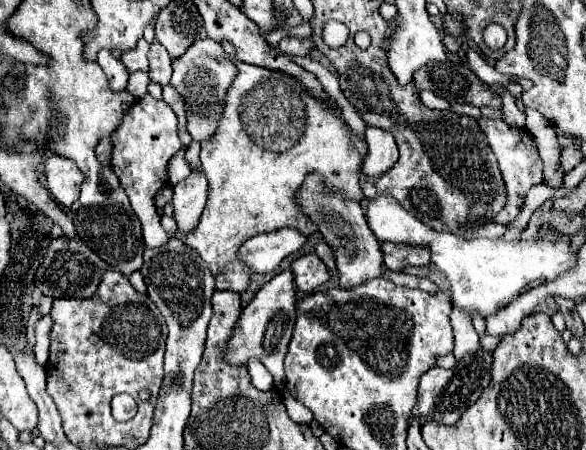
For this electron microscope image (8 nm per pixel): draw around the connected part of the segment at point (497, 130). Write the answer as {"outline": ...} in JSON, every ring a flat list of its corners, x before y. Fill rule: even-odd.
{"outline":[[479,118,479,126,485,132,489,146,493,150,493,154,499,160,499,168,509,192,507,204,505,208,495,216,497,224,509,224,517,218,519,212,519,202,525,198,527,190,535,184,541,184,541,176,543,176,543,164,541,158,537,154,537,146,535,146,535,138,527,132,527,130,517,130,517,128,509,128,503,120,493,120,493,118]]}

